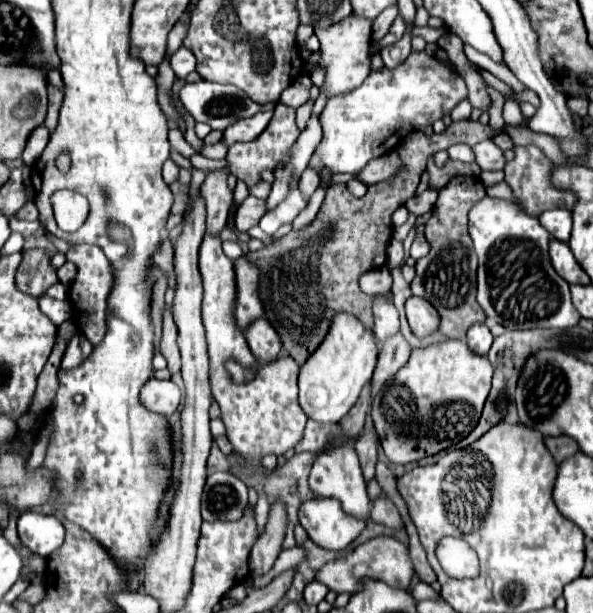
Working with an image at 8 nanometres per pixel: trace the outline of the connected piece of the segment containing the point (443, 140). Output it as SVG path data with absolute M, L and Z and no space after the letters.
M472 120L454 122L442 134L434 134L432 138L424 136L422 132L412 132L398 146L398 154L406 164L406 170L398 172L386 182L368 186L366 196L358 200L346 190L346 184L330 186L320 212L308 226L292 230L264 250L246 254L262 270L260 296L264 302L266 320L276 328L282 338L282 348L298 362L298 366L302 366L324 340L332 322L332 314L350 312L358 316L366 328L374 324L374 298L360 290L358 278L386 262L386 248L392 238L390 216L396 208L414 196L420 174L426 170L428 158L438 150L450 148L452 144L466 142L472 146L494 136L496 132L488 124Z

